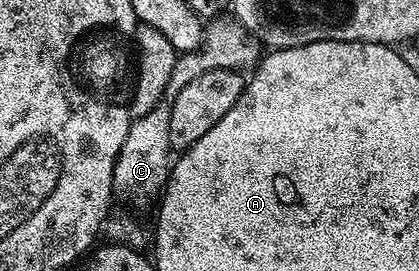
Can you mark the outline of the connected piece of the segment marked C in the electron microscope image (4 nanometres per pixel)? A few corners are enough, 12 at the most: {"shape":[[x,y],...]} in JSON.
{"shape":[[232,17],[174,62],[165,94],[132,119],[113,170],[114,195],[143,208],[173,163],[171,102],[213,69],[249,70],[261,46]]}

